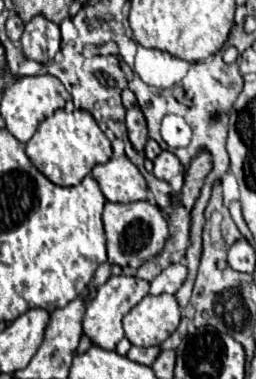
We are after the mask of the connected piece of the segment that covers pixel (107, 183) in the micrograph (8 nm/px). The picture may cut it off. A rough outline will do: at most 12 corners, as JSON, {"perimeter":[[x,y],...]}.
{"perimeter":[[128,157],[92,169],[108,201],[146,199],[146,181]]}

